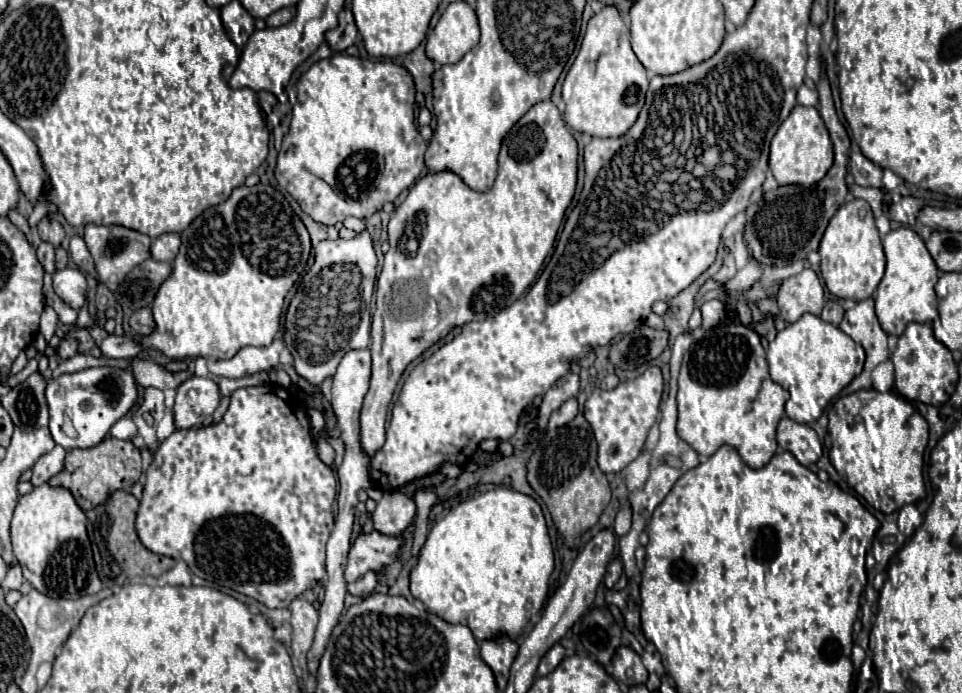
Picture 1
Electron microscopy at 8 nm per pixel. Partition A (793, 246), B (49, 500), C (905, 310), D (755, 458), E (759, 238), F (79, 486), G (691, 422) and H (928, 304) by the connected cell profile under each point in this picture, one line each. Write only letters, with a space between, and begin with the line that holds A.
A E
B
C H
D G
F

